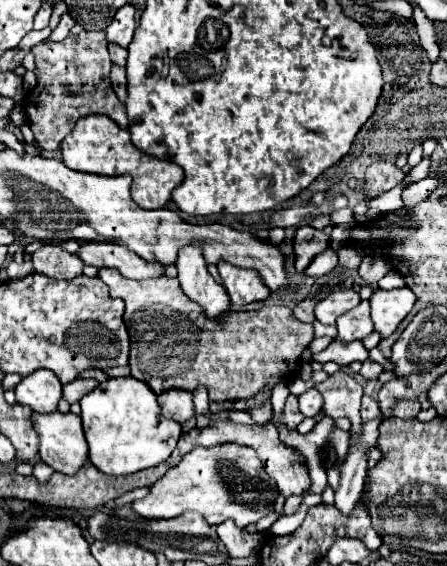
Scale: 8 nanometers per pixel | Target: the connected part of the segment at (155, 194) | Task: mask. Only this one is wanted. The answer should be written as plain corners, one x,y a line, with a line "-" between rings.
102,114
84,116
76,122
74,130
62,140
60,144
64,164
78,172
90,172
90,174
104,174
104,176
132,176
132,198
140,208
164,208
170,202
170,194
176,186
184,180
184,170
170,162
170,160
158,160
154,156
148,156
134,148
130,142
130,132
118,128
114,120

